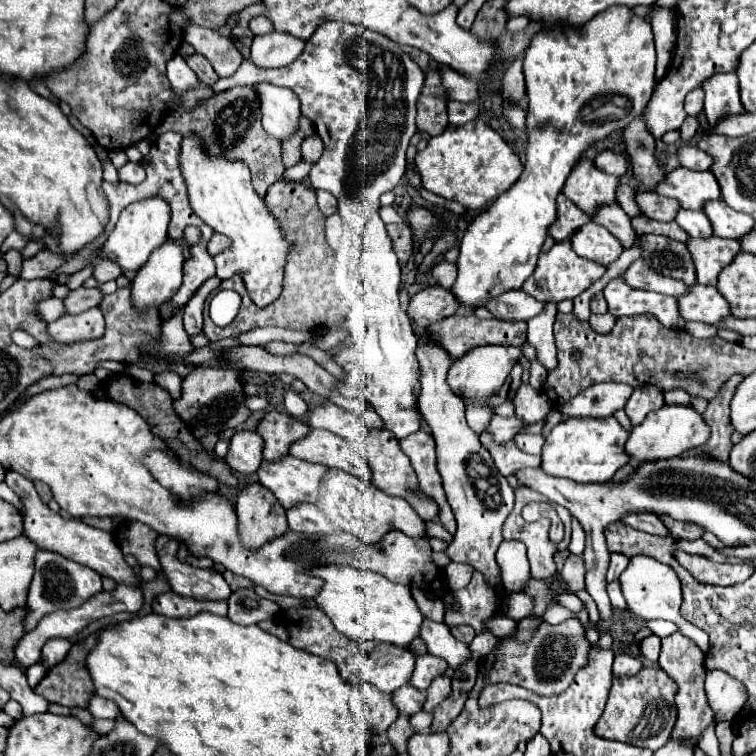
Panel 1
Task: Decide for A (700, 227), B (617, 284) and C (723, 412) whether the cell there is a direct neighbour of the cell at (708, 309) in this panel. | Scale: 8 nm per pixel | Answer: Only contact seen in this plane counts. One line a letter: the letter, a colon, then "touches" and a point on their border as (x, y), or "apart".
A: apart
B: touches (679, 310)
C: apart

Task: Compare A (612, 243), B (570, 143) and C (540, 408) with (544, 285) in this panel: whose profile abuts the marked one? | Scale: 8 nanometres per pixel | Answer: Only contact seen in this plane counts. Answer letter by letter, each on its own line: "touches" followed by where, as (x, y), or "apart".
A: touches (584, 256)
B: touches (533, 271)
C: apart

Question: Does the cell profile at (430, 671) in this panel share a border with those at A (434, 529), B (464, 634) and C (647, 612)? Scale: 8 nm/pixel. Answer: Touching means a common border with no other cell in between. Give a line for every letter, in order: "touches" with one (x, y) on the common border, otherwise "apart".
A: apart
B: apart
C: apart

